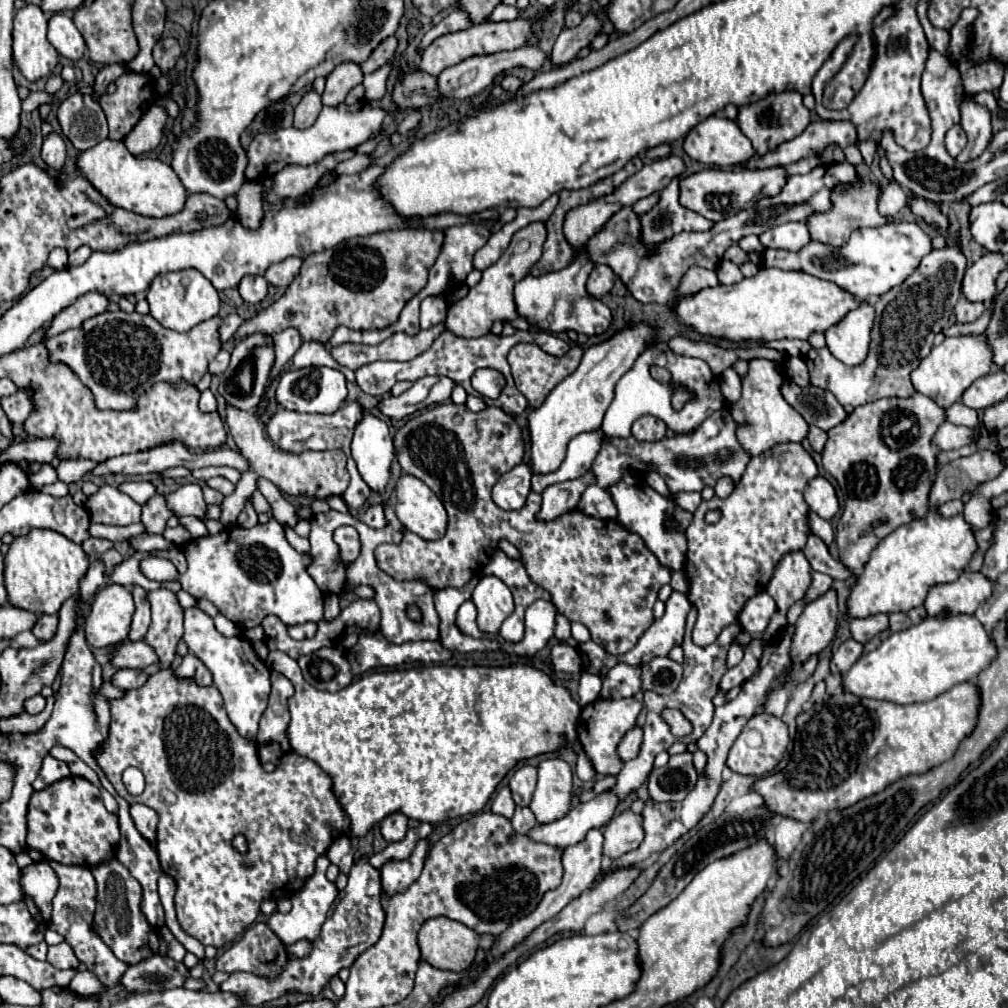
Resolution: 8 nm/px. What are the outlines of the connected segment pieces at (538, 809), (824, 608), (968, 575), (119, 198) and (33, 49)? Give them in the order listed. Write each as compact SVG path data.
M545 759L537 767L539 779L531 801L531 811L539 823L561 819L571 805L571 767L563 759Z
M831 587L817 599L805 605L805 611L795 623L793 655L801 665L809 655L821 653L835 637L837 627L837 591Z
M965 569L957 581L933 585L927 593L923 607L927 615L935 617L945 609L953 613L975 613L975 609L989 599L993 593L993 583L979 571Z
M103 139L95 147L83 151L77 161L79 169L111 203L123 207L127 211L135 211L145 217L167 217L179 213L187 201L187 189L183 187L181 179L175 175L171 165L151 159L151 157L135 157L123 147L121 141Z
M27 3L15 15L13 23L13 61L29 81L51 75L57 65L57 51L47 41L47 15Z

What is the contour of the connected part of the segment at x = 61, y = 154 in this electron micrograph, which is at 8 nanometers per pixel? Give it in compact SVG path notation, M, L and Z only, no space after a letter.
M49 133L45 139L43 139L43 147L41 147L41 159L49 165L49 167L53 167L53 169L57 169L57 171L61 171L63 169L63 163L65 163L65 141L61 139L61 135L59 133Z

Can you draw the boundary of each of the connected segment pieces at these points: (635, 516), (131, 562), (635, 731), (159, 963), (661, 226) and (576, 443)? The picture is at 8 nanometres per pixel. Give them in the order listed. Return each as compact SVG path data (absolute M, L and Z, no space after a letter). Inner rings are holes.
M627 475L627 477L623 477L617 485L613 485L609 491L611 491L613 501L615 501L615 505L617 505L617 511L619 511L617 521L619 521L625 529L629 529L629 531L641 535L641 539L645 541L645 545L657 555L657 559L659 559L665 567L669 567L671 571L683 569L685 555L687 555L685 529L687 529L687 523L691 523L691 513L679 509L673 501L669 501L667 497L663 497L663 495L659 495L655 489L651 489L651 487L645 483L643 477ZM669 513L673 513L675 519L679 519L679 529L675 529L675 531L667 531L667 529L663 527L663 519L665 519Z
M133 553L131 557L127 557L121 565L115 567L113 575L109 575L109 583L119 583L119 585L125 585L125 587L131 587L131 583L139 583L145 591L155 591L155 589L161 589L165 585L165 589L171 589L171 591L179 591L179 583L177 581L171 581L171 583L153 583L153 581L147 581L147 577L141 573L141 567L139 563L147 557L147 553Z
M639 725L631 727L625 737L621 739L619 743L619 757L623 761L631 761L639 755L639 749L641 749L641 741L643 741L643 729Z
M153 955L135 965L129 965L121 975L119 985L127 995L163 991L167 987L183 987L189 977L189 969L171 957Z
M673 179L661 193L657 205L639 217L641 243L655 253L655 249L681 231L707 231L713 227L703 215L685 209L679 203L679 179Z
M591 431L591 433L573 437L569 441L567 457L559 469L549 474L532 474L531 489L541 494L543 489L549 485L585 475L591 469L595 455L599 453L601 441L603 441L603 431Z

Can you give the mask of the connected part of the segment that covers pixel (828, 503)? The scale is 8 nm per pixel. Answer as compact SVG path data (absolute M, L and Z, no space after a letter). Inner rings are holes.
M823 477L811 479L805 487L803 497L805 497L805 503L809 505L809 509L823 519L831 519L839 511L839 501L837 501L835 489Z

